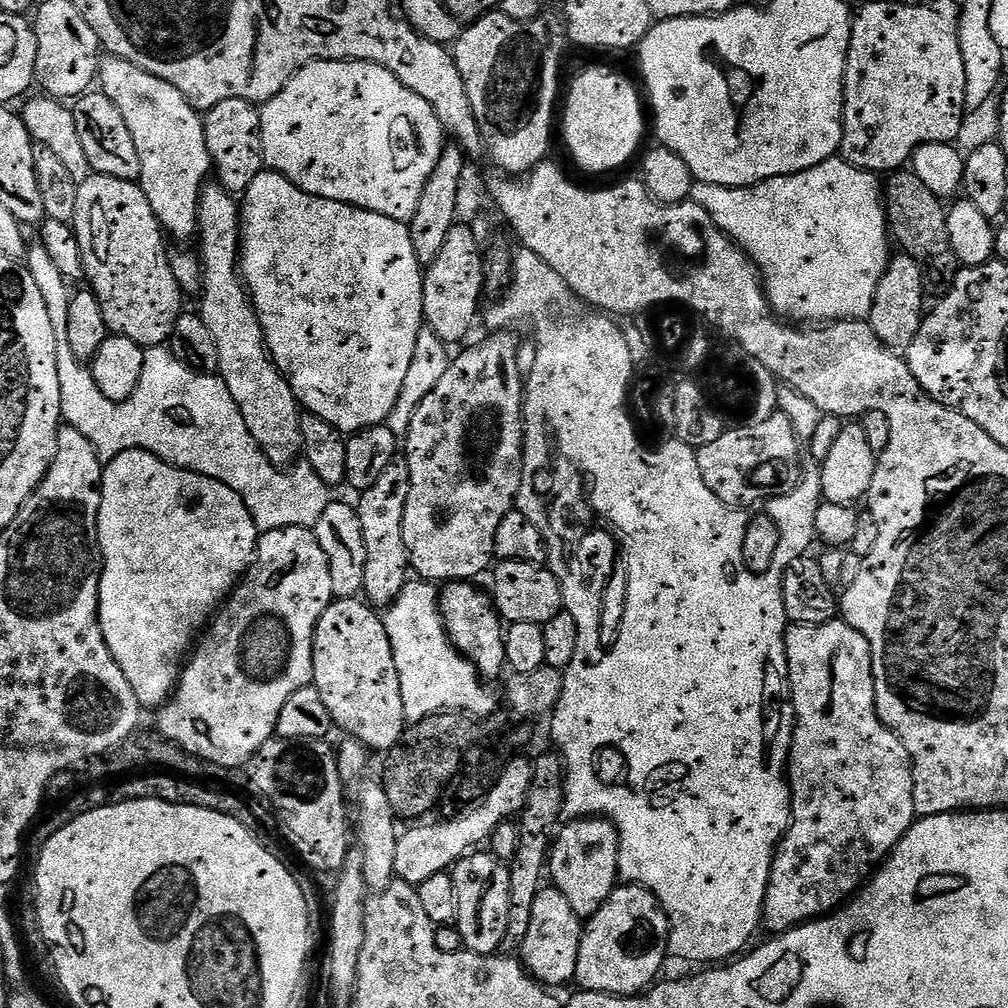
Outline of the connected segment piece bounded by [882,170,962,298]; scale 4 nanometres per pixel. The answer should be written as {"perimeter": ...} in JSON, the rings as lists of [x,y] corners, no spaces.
{"perimeter":[[[897,170],[887,177],[882,188],[886,205],[889,233],[900,243],[899,251],[903,255],[914,258],[922,270],[925,289],[939,298],[952,289],[956,275],[962,265],[954,254],[954,246],[950,246],[950,230],[946,230],[948,208],[945,201],[929,190],[922,178],[911,170]]]}

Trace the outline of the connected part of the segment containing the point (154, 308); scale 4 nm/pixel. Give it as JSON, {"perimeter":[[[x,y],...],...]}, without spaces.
{"perimeter":[[[90,174],[85,180],[79,181],[78,187],[80,193],[74,229],[81,248],[87,287],[96,295],[98,302],[102,302],[102,314],[106,318],[109,333],[130,338],[145,349],[171,341],[172,331],[182,311],[182,293],[174,278],[170,248],[164,245],[166,233],[146,194],[139,183],[99,174]]]}

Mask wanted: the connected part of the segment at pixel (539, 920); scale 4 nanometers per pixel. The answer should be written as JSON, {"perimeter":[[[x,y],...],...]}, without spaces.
{"perimeter":[[[541,887],[538,898],[534,898],[534,910],[530,914],[530,931],[518,949],[519,959],[528,973],[549,989],[556,990],[559,984],[572,984],[578,966],[578,946],[582,931],[582,917],[574,914],[570,902],[558,889]]]}

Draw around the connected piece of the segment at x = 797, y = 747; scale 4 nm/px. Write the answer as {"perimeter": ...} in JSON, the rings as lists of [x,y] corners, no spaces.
{"perimeter":[[[837,618],[831,620],[828,624],[792,624],[784,633],[784,645],[786,646],[786,654],[788,655],[788,686],[790,689],[790,699],[792,702],[792,711],[794,713],[794,727],[792,729],[792,751],[788,754],[788,766],[786,775],[788,777],[788,786],[792,790],[792,822],[788,825],[788,833],[785,834],[780,845],[774,850],[772,857],[772,869],[770,870],[770,878],[768,879],[768,889],[766,890],[766,898],[764,899],[764,915],[762,917],[763,927],[769,928],[769,933],[779,934],[781,932],[789,932],[792,928],[797,928],[800,924],[807,924],[808,921],[817,919],[825,914],[831,914],[841,907],[849,898],[856,895],[858,889],[873,875],[874,870],[879,869],[880,865],[887,860],[889,854],[898,846],[901,838],[908,833],[908,829],[912,827],[917,819],[914,810],[914,778],[912,777],[912,759],[906,750],[906,746],[902,746],[902,742],[894,733],[887,728],[878,718],[878,710],[876,709],[876,695],[874,694],[874,674],[872,673],[872,655],[870,654],[870,642],[866,642],[866,638],[862,634],[858,634],[858,630],[854,630],[843,619]]]}

